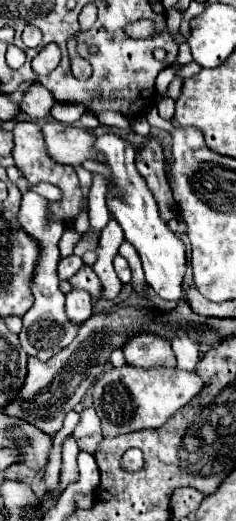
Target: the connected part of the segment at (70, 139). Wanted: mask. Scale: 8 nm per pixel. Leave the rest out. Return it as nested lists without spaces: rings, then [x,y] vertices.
[[[48,120],[42,124],[42,136],[44,136],[44,144],[46,144],[46,152],[52,160],[60,162],[60,164],[70,164],[73,166],[83,191],[83,209],[74,222],[74,229],[80,233],[86,233],[89,228],[88,217],[88,194],[92,185],[92,173],[82,167],[85,160],[96,160],[102,162],[104,156],[96,154],[90,150],[90,146],[94,144],[92,140],[94,134],[70,126],[70,124],[62,124],[58,120]]]

